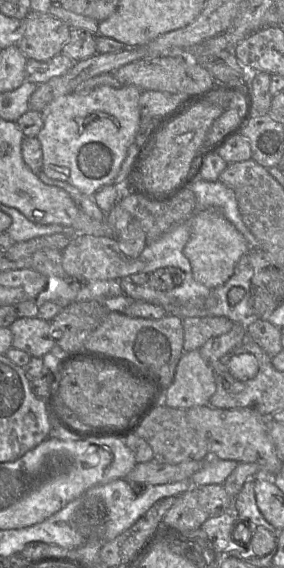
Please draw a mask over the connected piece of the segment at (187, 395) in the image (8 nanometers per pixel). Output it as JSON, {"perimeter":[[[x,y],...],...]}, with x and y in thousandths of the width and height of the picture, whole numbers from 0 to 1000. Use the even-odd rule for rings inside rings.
{"perimeter":[[[701,616],[648,620],[620,646],[616,662],[585,685],[574,711],[662,722],[732,713],[761,688],[750,644],[715,632]]]}

